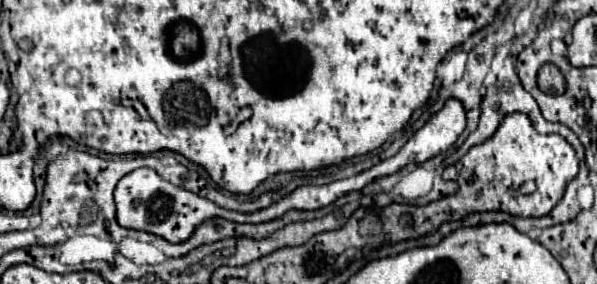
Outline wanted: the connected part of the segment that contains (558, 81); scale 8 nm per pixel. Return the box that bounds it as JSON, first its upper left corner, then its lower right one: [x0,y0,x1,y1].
[537,64,565,94]

